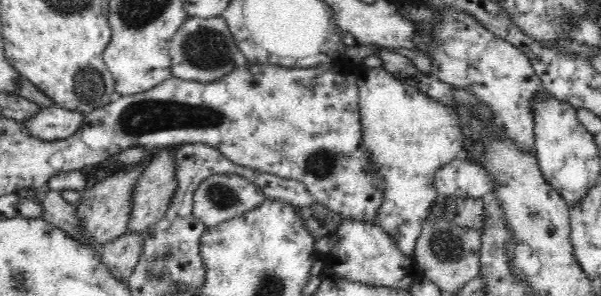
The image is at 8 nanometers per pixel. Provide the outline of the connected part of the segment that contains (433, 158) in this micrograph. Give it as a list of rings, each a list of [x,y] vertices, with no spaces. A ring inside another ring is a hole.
[[[382,66],[367,68],[363,77],[357,77],[357,85],[362,144],[373,160],[373,168],[377,172],[377,184],[379,188],[384,188],[381,207],[371,221],[388,233],[401,254],[413,258],[416,240],[420,238],[423,225],[430,215],[430,208],[434,206],[438,198],[436,189],[432,187],[434,172],[438,172],[448,162],[463,155],[460,115],[450,106],[445,106],[420,89],[402,82]]]

